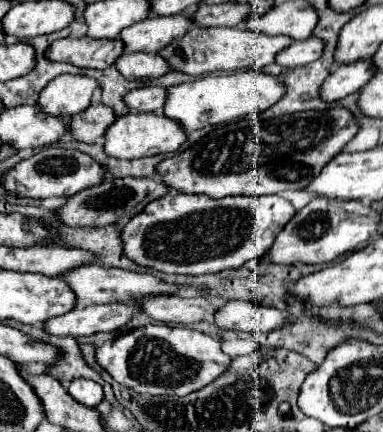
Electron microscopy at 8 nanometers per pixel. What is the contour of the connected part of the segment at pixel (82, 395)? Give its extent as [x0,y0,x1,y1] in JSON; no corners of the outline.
[69,379,103,407]

